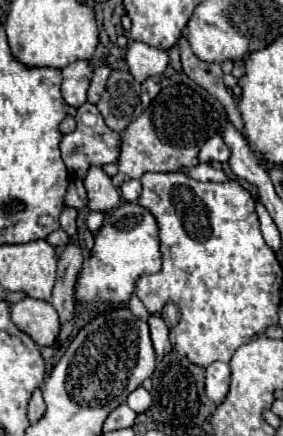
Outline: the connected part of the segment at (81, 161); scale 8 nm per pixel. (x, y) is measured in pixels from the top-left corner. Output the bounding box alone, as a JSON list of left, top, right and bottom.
[60,103,120,179]

